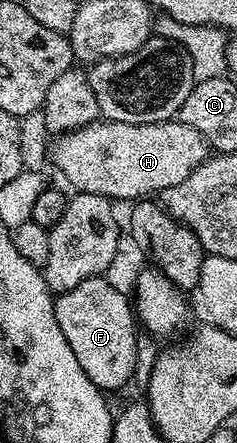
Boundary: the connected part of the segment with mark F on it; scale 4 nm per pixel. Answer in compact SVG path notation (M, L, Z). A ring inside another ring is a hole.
M104 276L92 277L79 287L71 287L71 291L56 294L53 306L55 307L55 319L59 319L59 327L63 335L67 335L67 343L71 343L71 351L75 351L75 359L79 359L79 367L95 383L98 389L121 389L133 377L137 369L137 333L139 334L139 322L135 316L134 306L130 298L125 297L112 285L105 281Z

